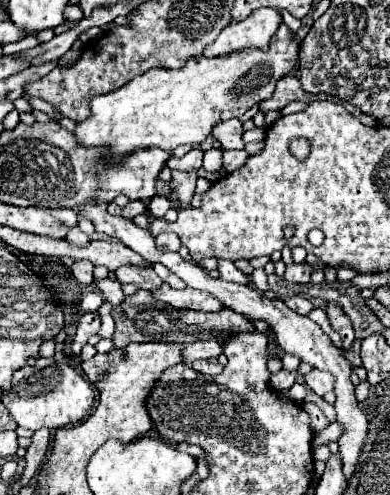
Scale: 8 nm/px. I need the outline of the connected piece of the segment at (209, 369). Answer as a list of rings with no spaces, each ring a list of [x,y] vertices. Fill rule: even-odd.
[[[194,361],[194,363],[192,363],[192,369],[196,369],[198,373],[204,373],[204,375],[220,375],[224,367],[222,367],[220,363],[210,363],[210,361]]]

